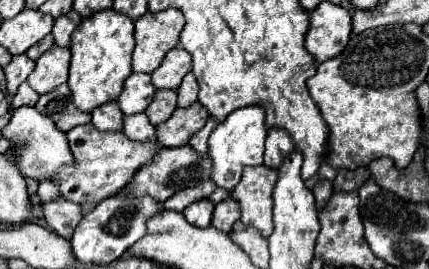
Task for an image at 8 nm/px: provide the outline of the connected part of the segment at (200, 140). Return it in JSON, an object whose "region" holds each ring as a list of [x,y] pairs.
{"region":[[[208,118],[206,126],[204,126],[200,132],[196,132],[194,136],[190,136],[190,142],[188,142],[188,144],[190,144],[190,146],[192,146],[200,156],[208,152],[208,144],[206,144],[206,142],[208,142],[210,132],[216,128],[216,124],[218,124],[218,122],[216,122],[214,118]]]}

